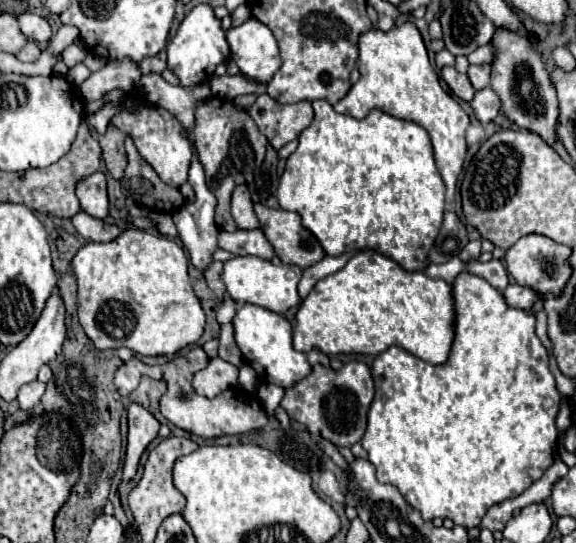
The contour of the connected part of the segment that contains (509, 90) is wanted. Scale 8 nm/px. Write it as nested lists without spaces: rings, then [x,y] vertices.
[[[523,27],[519,31],[497,29],[491,41],[493,61],[491,61],[491,89],[501,99],[503,115],[513,121],[519,129],[535,133],[543,143],[553,145],[559,141],[557,119],[559,119],[559,101],[555,85],[551,85],[551,73],[547,71],[545,61],[541,59],[535,39]]]

